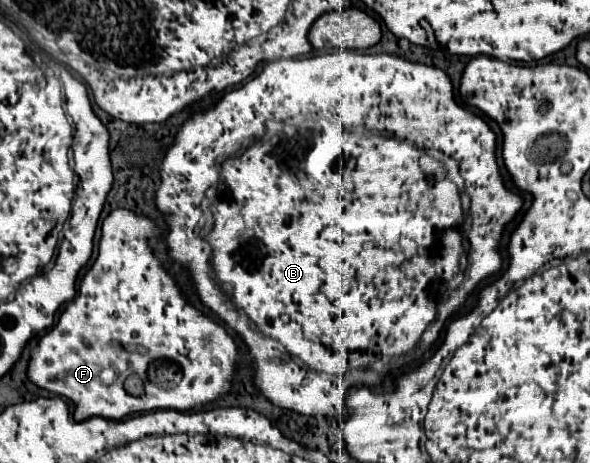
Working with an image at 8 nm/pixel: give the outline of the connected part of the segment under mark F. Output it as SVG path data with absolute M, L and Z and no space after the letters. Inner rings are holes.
M127 208L113 210L105 218L105 230L99 242L99 256L89 272L83 276L79 296L75 296L73 302L67 304L57 326L53 326L31 350L31 362L27 368L31 382L39 388L73 400L77 406L75 420L83 420L89 416L121 420L137 412L161 408L193 410L217 400L231 390L237 344L213 318L191 308L191 304L183 298L179 286L161 268L161 262L151 250L153 238L157 238L159 234L161 232L153 224L153 220L133 214ZM131 374L143 378L145 392L141 396L131 396L123 388L125 378Z

